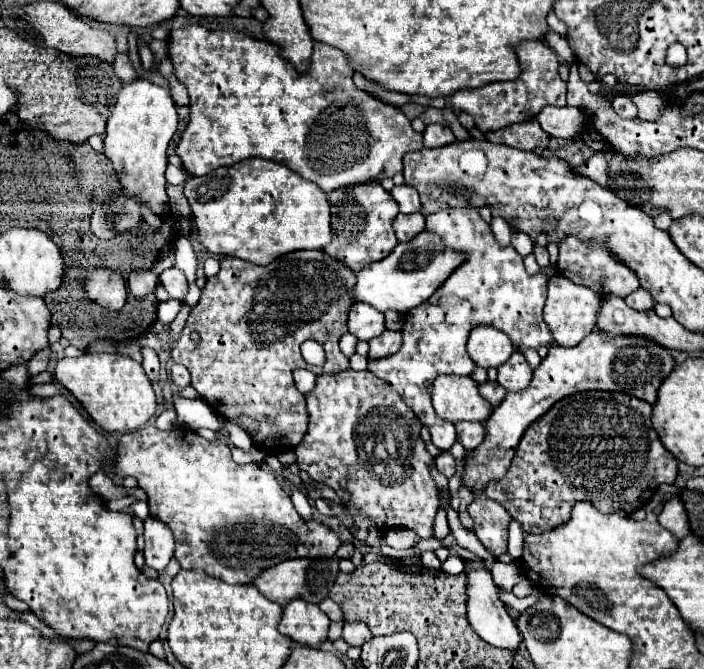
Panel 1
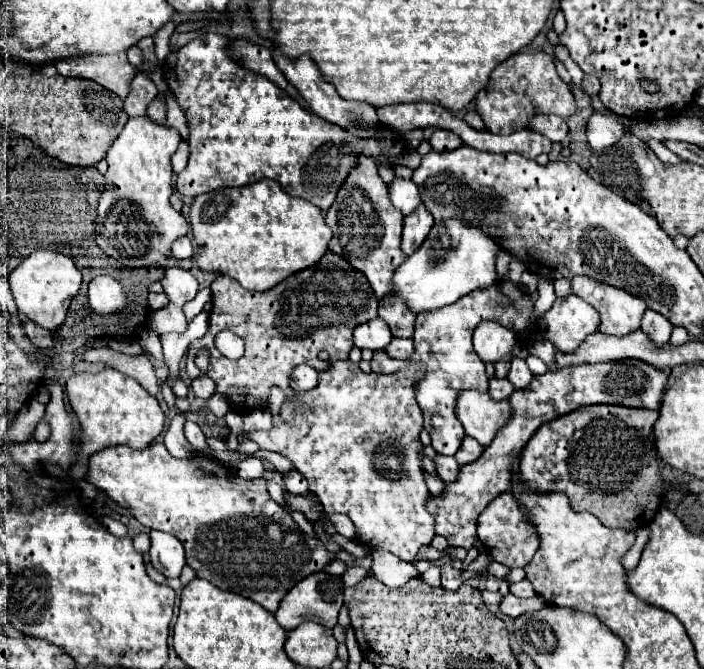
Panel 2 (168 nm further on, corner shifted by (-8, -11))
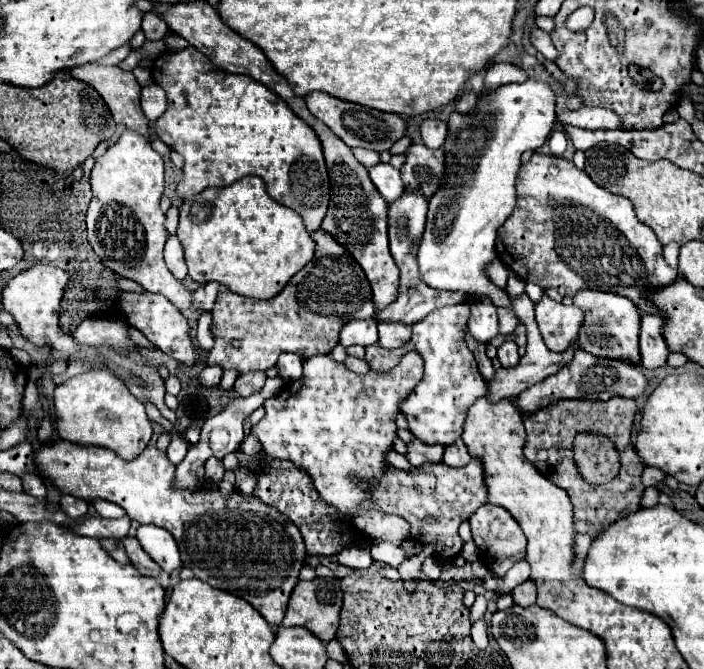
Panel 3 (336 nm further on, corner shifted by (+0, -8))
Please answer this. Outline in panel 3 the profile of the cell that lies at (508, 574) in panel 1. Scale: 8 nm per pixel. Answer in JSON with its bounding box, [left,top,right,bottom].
[511,580,537,608]

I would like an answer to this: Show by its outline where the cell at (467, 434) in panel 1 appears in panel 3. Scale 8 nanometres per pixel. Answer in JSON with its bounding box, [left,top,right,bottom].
[443,438,471,466]

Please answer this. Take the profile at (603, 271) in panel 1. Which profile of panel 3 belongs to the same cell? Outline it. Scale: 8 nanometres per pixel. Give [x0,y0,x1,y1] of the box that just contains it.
[573,290,641,362]

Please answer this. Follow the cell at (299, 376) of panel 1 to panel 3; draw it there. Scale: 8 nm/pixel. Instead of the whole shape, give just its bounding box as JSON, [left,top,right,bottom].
[277,354,303,382]

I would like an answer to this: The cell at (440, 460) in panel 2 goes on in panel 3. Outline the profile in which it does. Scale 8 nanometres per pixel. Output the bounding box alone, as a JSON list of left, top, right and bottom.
[407,440,443,468]

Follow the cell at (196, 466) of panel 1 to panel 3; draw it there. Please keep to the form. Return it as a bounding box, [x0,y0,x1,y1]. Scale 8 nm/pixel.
[35,440,307,624]

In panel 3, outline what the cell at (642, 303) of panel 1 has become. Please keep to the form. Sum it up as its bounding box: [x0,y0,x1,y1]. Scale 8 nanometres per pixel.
[639,314,667,368]

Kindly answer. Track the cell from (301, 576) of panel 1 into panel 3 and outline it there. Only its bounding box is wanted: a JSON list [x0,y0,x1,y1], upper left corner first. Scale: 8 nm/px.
[275,578,343,642]

